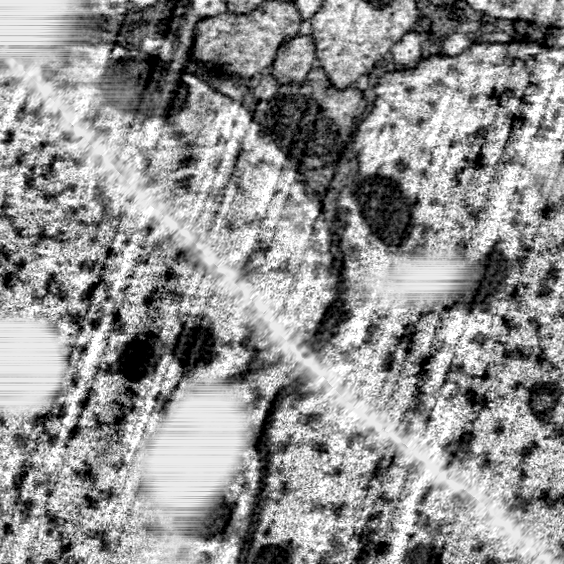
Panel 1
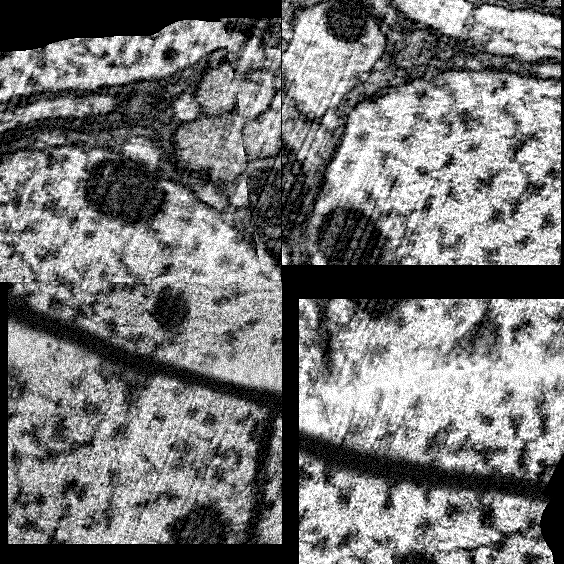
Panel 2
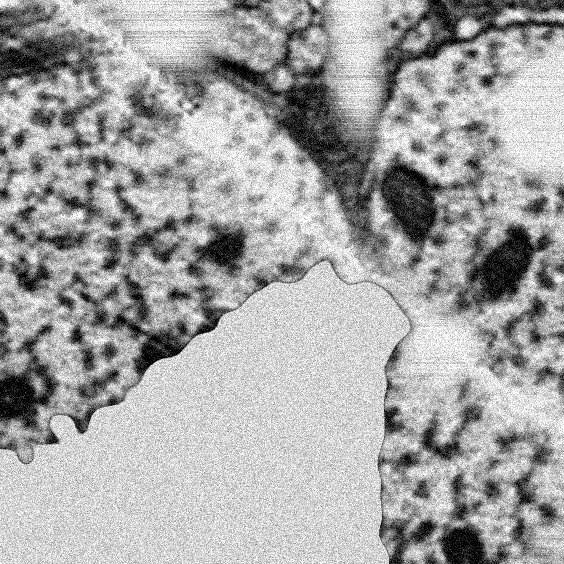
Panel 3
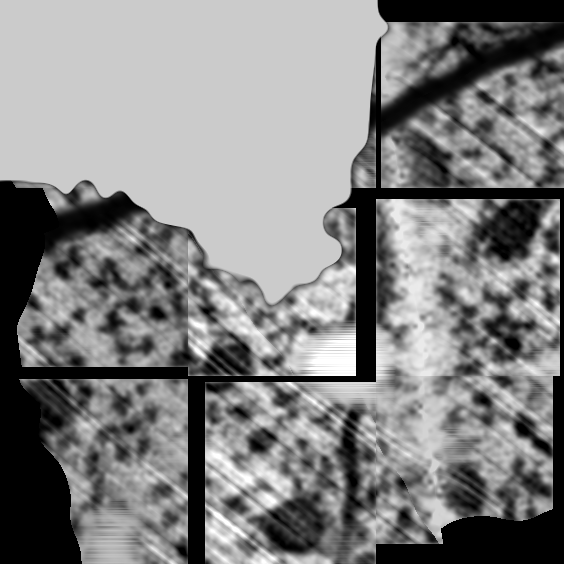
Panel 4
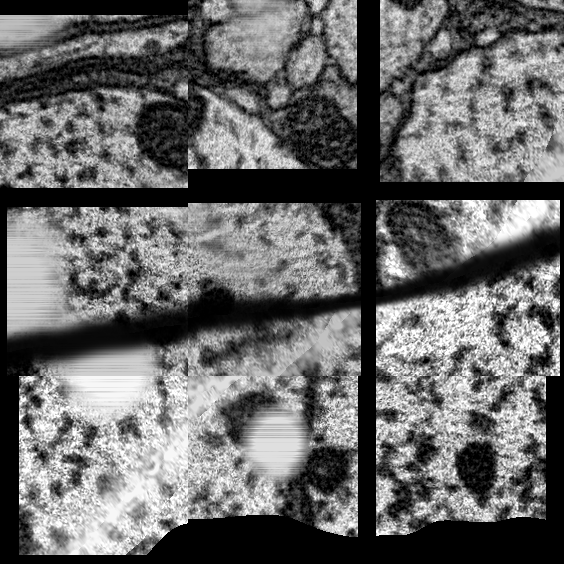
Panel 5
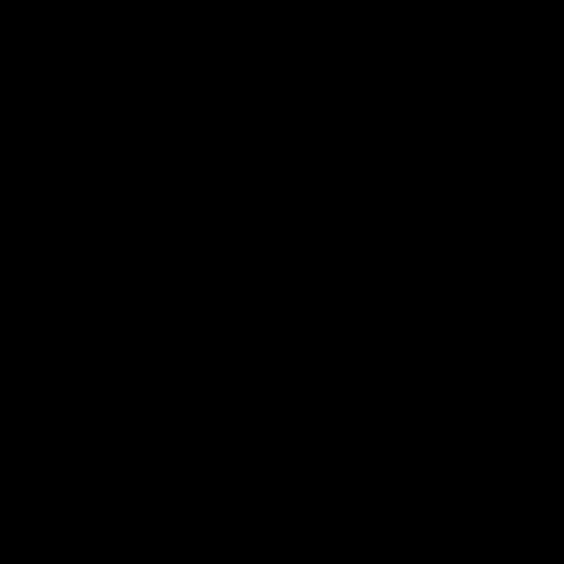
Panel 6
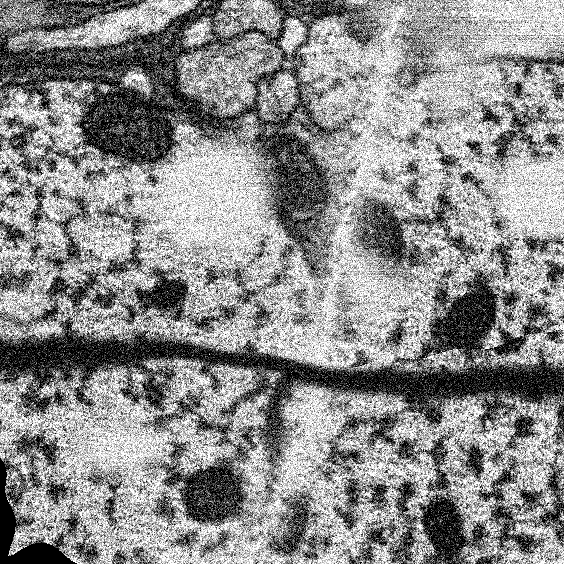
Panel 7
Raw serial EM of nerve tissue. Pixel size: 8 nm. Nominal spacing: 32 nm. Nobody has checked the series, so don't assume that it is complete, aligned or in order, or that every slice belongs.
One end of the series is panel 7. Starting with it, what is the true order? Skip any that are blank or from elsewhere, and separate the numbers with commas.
7, 3, 4, 1, 5, 2

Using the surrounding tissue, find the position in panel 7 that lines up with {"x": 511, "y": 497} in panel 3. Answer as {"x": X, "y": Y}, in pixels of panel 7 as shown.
{"x": 492, "y": 471}

